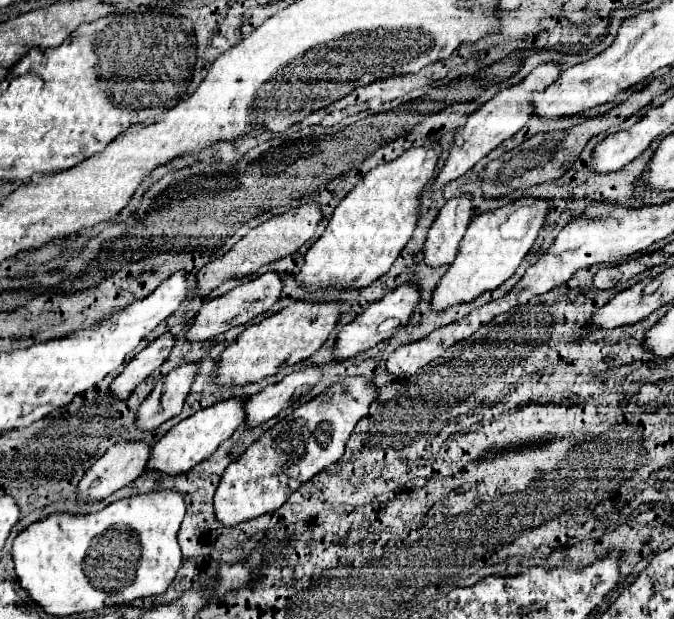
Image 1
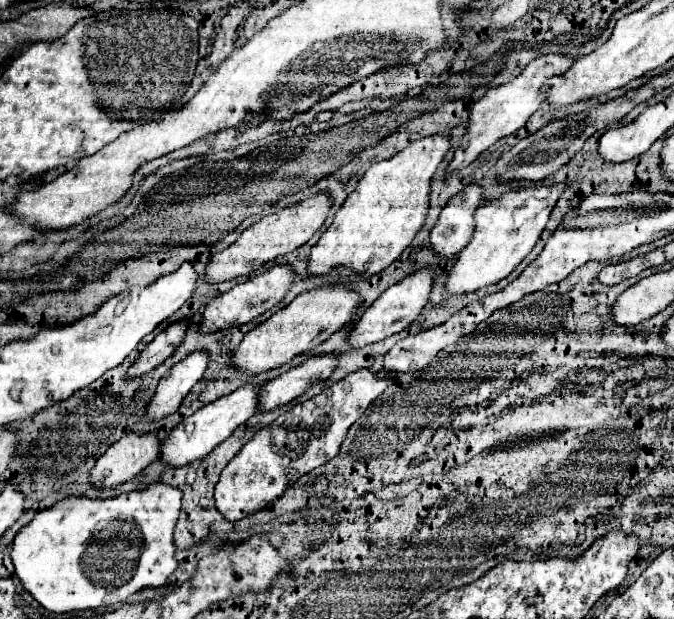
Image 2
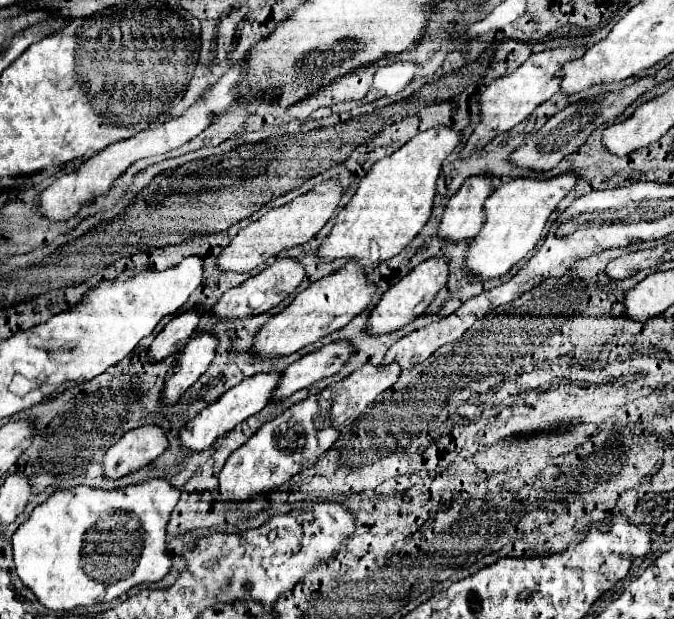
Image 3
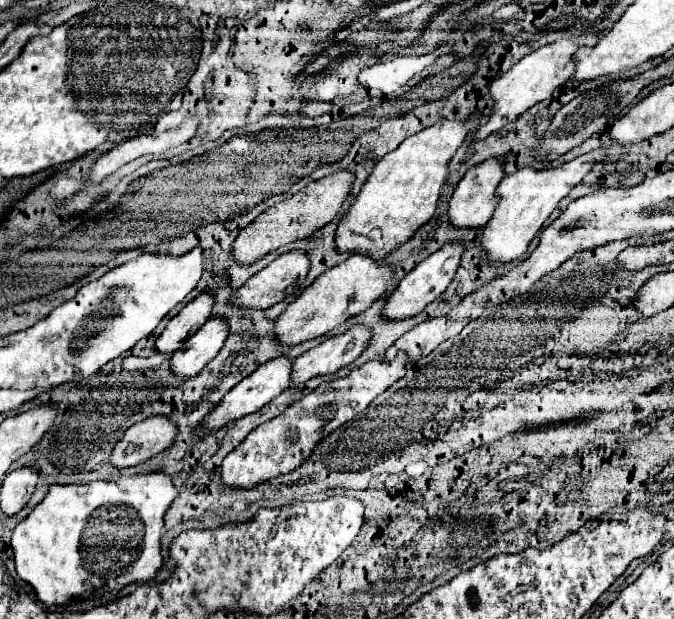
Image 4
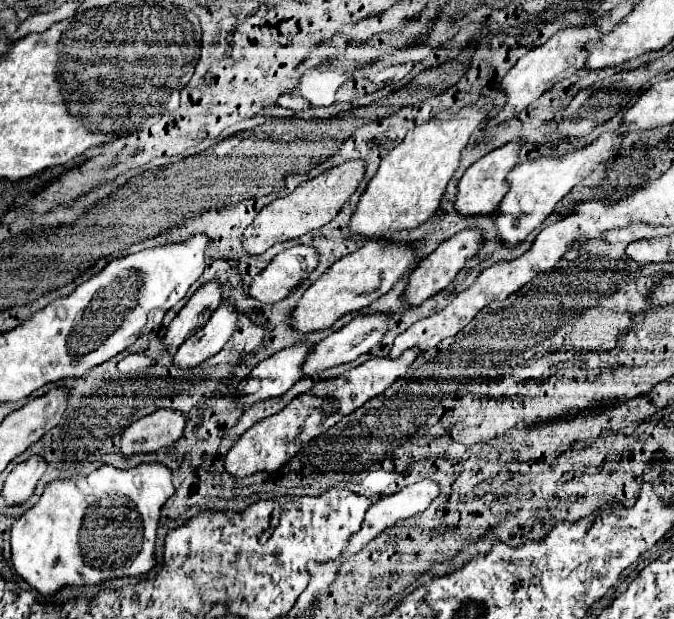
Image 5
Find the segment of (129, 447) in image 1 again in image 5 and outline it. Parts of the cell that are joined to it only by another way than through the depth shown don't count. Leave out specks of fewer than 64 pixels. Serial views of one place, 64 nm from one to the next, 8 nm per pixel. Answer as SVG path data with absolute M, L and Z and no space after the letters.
M156 410L126 428L120 442L120 454L130 458L134 454L156 452L174 444L184 430L184 416L176 410Z

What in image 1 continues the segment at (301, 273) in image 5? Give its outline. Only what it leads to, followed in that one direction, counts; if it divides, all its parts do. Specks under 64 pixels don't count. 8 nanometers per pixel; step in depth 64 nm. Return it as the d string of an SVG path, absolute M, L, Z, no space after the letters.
M268 272L262 274L250 282L244 282L240 286L236 286L234 290L222 294L220 298L208 300L202 304L200 312L196 314L192 326L186 332L186 340L190 342L204 342L204 340L212 340L214 336L240 326L240 324L248 324L250 320L254 320L256 316L260 316L262 312L266 312L272 304L276 304L280 300L280 290L282 290L282 280L276 272Z

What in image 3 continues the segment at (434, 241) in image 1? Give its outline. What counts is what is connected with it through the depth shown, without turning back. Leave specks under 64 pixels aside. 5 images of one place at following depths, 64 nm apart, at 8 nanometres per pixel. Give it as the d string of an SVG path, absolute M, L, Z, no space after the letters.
M488 176L466 178L460 190L446 202L436 236L454 244L472 240L484 226L482 204L492 190Z

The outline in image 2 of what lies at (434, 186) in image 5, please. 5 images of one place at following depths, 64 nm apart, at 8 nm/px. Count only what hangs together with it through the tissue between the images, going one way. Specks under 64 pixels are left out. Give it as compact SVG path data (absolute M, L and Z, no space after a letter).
M426 136L422 140L412 142L408 148L404 148L400 154L392 156L390 160L376 162L368 168L368 172L360 178L356 190L346 198L346 202L340 206L340 210L334 216L334 222L326 228L326 232L320 236L320 240L312 246L308 256L308 274L314 276L326 276L334 268L344 266L352 270L354 274L360 274L362 278L370 278L384 268L388 268L402 252L404 248L414 240L416 232L422 228L424 218L428 214L428 192L430 192L430 180L442 162L444 154L450 148L448 136Z

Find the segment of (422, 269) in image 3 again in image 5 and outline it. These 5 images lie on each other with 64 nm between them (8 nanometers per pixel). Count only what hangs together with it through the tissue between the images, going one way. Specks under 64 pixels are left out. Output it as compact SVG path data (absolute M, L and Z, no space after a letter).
M462 230L462 232L454 234L452 238L448 238L446 242L442 242L430 256L426 256L412 270L408 284L406 284L406 290L402 294L404 306L420 306L424 300L442 292L456 278L456 274L466 266L466 262L478 254L480 248L482 248L482 232L480 230Z

